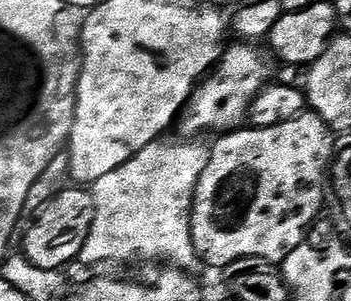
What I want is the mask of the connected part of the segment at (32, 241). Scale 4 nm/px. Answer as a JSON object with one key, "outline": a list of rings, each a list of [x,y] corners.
{"outline":[[[68,189],[60,195],[53,196],[34,218],[26,237],[21,244],[22,254],[27,260],[41,269],[54,271],[66,268],[66,263],[74,264],[79,258],[81,249],[89,237],[93,225],[93,197],[87,189]]]}

